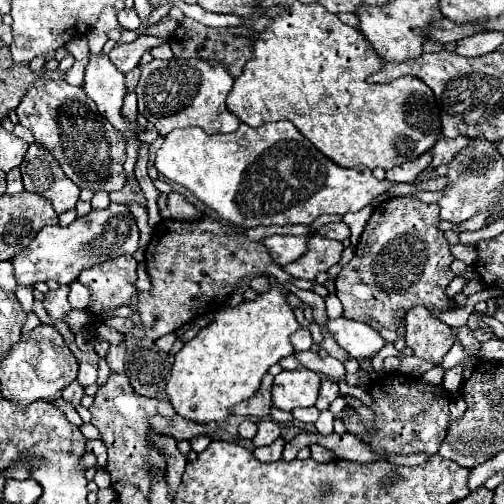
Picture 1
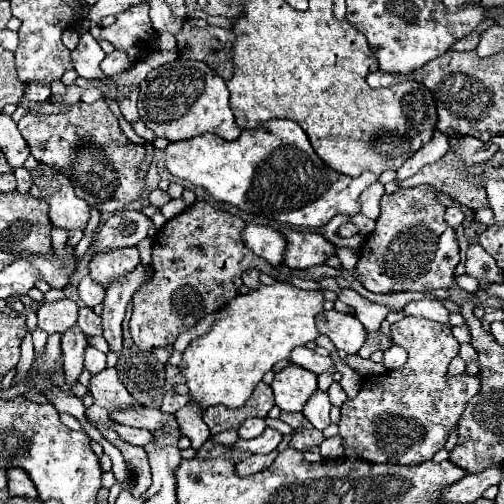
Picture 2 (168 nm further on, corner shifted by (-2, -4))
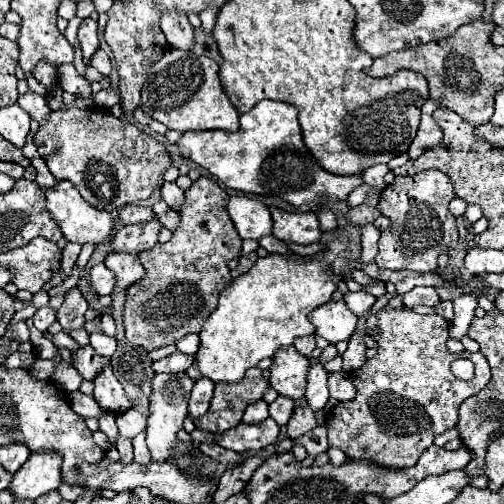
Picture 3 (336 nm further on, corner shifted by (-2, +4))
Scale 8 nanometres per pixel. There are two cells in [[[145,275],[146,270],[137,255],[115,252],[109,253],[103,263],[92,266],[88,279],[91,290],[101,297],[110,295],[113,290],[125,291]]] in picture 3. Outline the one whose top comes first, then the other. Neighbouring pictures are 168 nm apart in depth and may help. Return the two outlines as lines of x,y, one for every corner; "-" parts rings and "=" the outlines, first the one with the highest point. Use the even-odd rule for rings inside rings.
123,252
109,253
103,261
116,277
116,292
125,291
136,281
142,280
146,275
146,270
138,256
135,254
125,254
=
103,263
92,266
88,272
88,276
89,284
92,287
91,290
96,292
100,297
106,294
110,295
115,288
116,277

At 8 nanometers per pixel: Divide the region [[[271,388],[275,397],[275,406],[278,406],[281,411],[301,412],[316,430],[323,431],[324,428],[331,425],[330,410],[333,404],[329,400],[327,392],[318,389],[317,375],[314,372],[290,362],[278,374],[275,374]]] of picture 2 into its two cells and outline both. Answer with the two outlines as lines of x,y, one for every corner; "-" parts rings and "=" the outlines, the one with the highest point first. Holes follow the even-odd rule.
290,362
275,374
271,388
275,397
275,406
281,411
302,413
306,401
314,394
315,389
318,389
317,375
=
315,389
314,394
306,401
305,408
302,410
303,416
316,428
323,431
331,425
330,410
331,404
327,392

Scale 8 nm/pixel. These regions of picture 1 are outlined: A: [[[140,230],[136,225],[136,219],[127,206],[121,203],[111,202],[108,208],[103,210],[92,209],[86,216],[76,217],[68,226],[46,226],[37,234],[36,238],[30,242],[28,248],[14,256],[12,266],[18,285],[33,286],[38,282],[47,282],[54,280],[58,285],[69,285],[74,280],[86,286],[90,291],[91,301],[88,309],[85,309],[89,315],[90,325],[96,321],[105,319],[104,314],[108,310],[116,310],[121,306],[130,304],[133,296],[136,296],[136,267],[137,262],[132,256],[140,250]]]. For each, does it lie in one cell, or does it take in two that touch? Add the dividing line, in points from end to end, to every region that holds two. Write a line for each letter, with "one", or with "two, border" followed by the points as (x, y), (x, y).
A: two, border (131, 255), (123, 254), (114, 259), (96, 263), (84, 269), (77, 276), (77, 279)

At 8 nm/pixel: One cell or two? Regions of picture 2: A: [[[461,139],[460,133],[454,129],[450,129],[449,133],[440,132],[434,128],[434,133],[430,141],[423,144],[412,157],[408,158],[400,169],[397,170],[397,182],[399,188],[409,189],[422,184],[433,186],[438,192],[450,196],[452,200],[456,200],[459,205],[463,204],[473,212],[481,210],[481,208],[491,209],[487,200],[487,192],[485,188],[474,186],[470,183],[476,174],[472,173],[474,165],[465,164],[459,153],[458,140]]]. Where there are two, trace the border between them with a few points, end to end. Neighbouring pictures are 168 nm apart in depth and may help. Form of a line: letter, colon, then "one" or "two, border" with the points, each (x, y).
A: two, border (447, 133), (449, 145), (436, 161), (423, 165), (404, 179), (397, 180)

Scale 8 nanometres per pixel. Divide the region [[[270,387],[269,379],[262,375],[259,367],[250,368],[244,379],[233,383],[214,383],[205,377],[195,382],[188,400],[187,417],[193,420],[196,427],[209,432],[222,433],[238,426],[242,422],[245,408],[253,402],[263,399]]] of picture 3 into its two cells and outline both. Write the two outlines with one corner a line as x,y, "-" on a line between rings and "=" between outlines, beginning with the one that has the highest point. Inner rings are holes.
259,367
250,368
239,382
217,383
209,410
196,420
196,427
215,433
235,428
242,422
245,408
263,399
269,387
269,379
262,375
=
205,377
195,382
188,400
187,417
196,423
196,420
203,418
208,412
210,401
212,401
214,383

